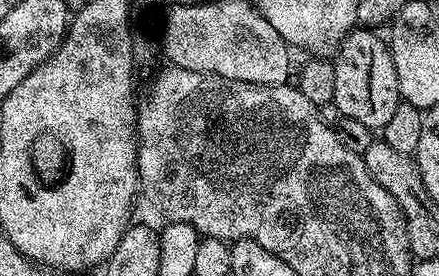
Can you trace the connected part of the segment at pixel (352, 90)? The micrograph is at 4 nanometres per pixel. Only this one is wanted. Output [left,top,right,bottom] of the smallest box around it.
[332,26,400,130]

